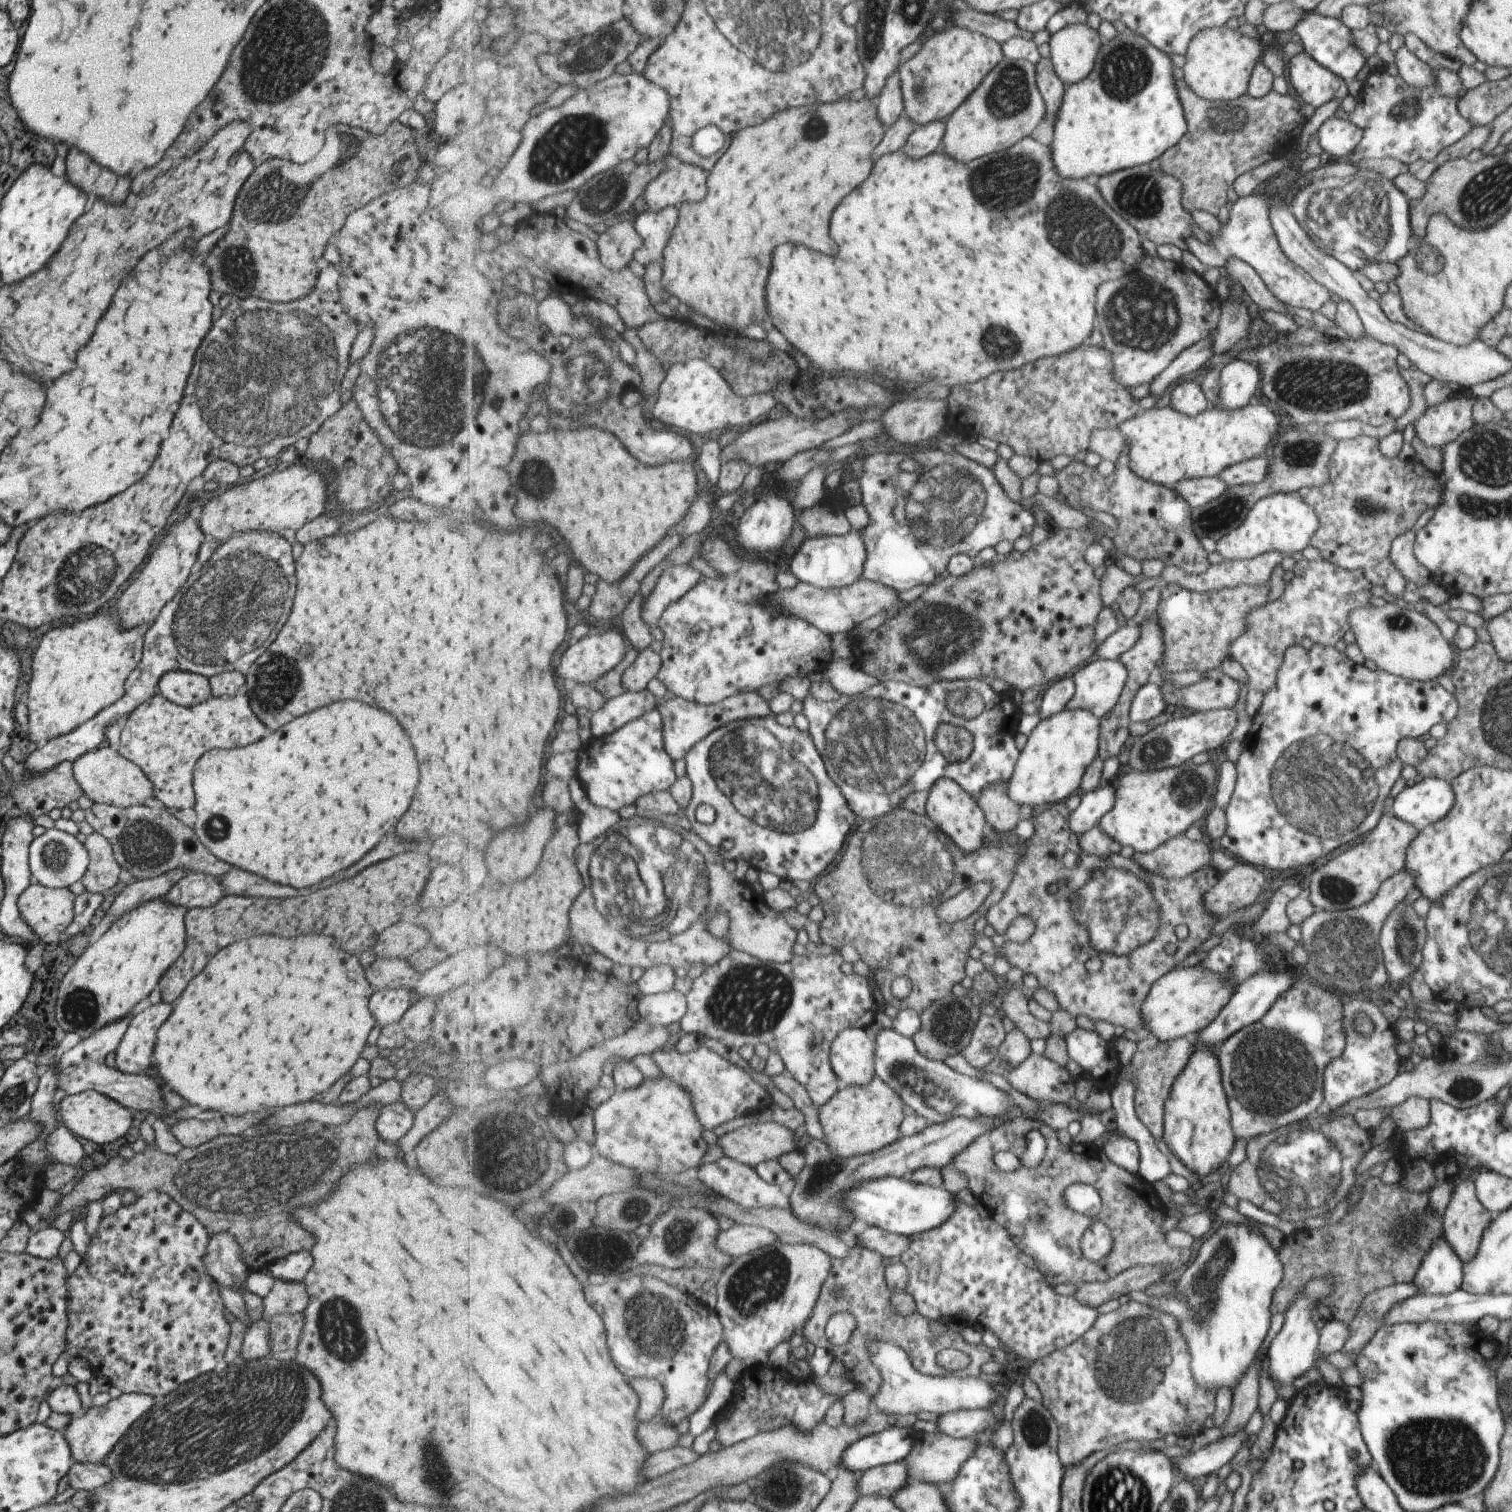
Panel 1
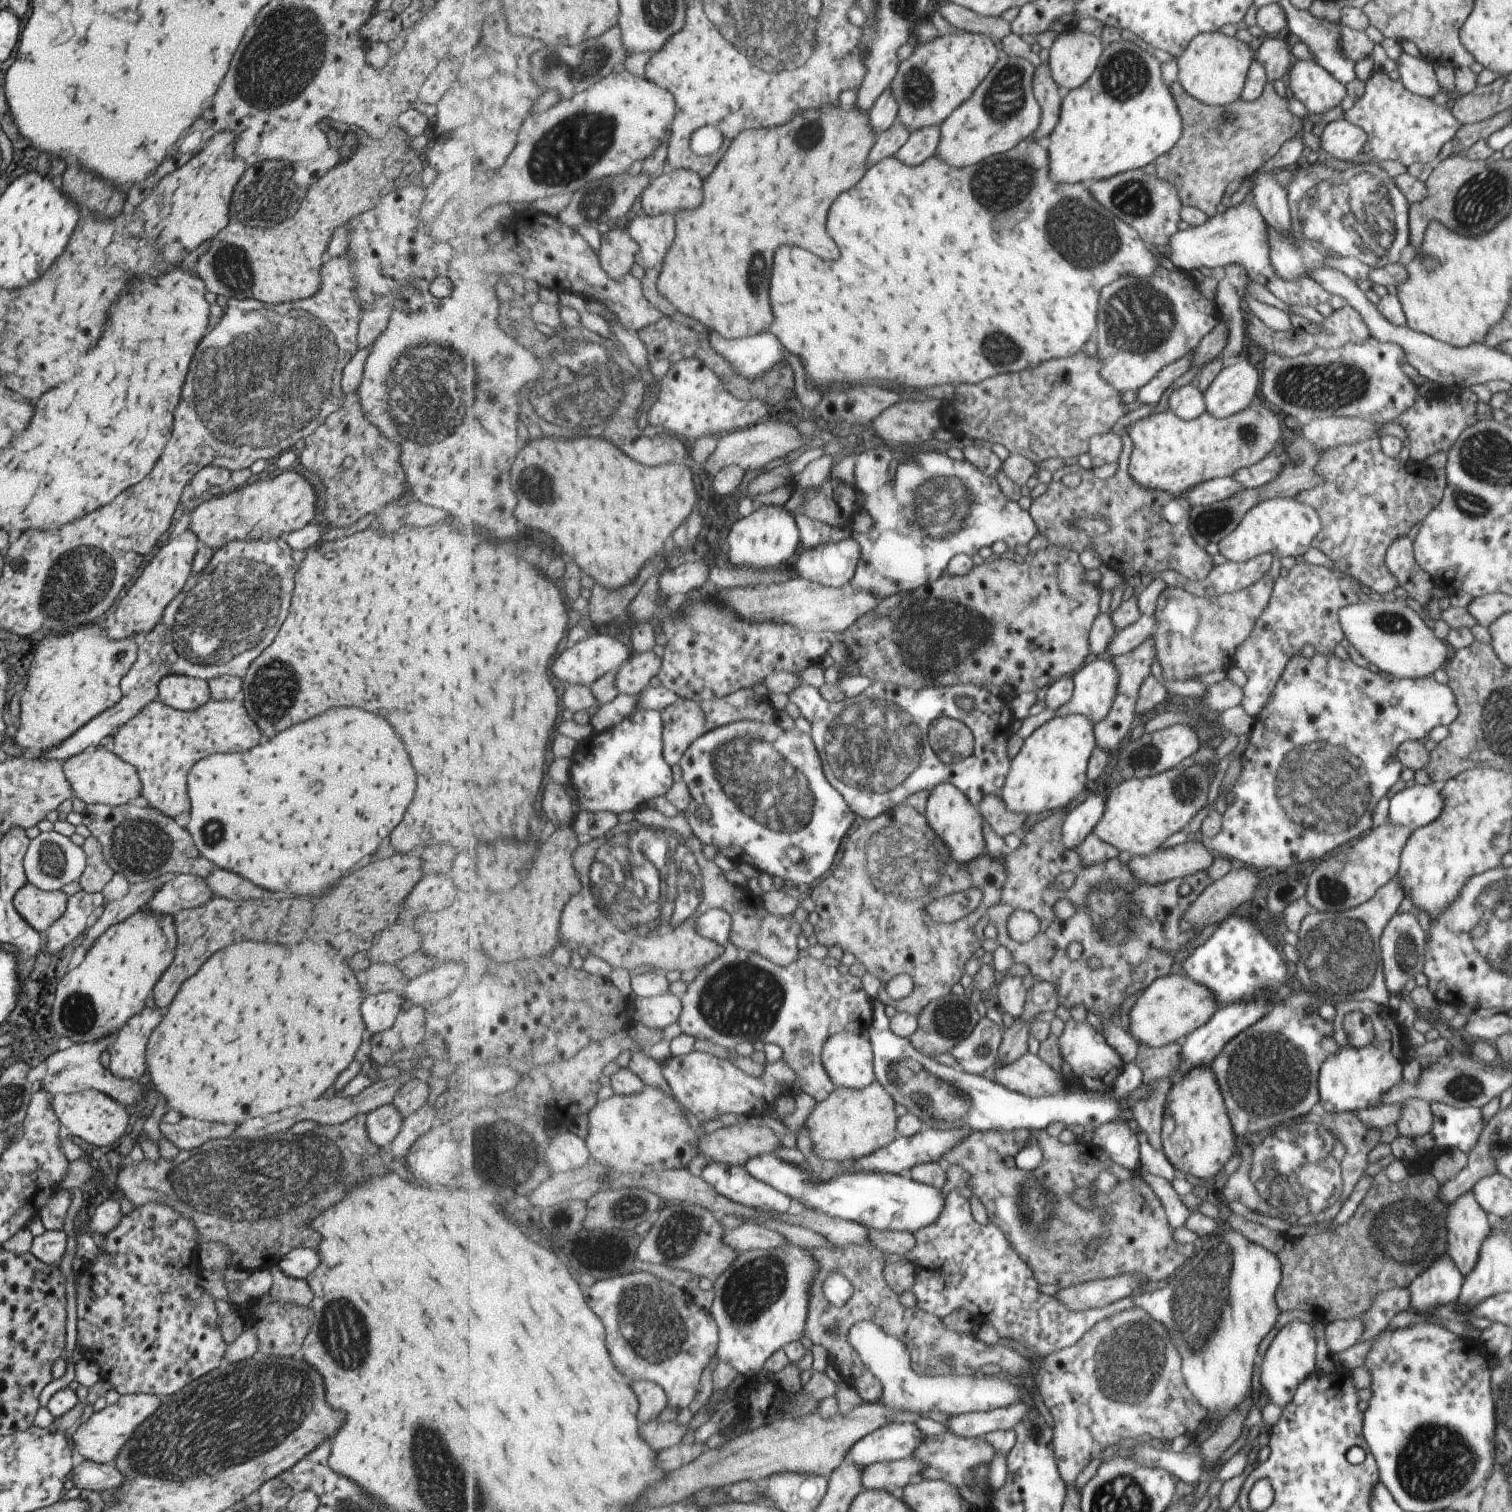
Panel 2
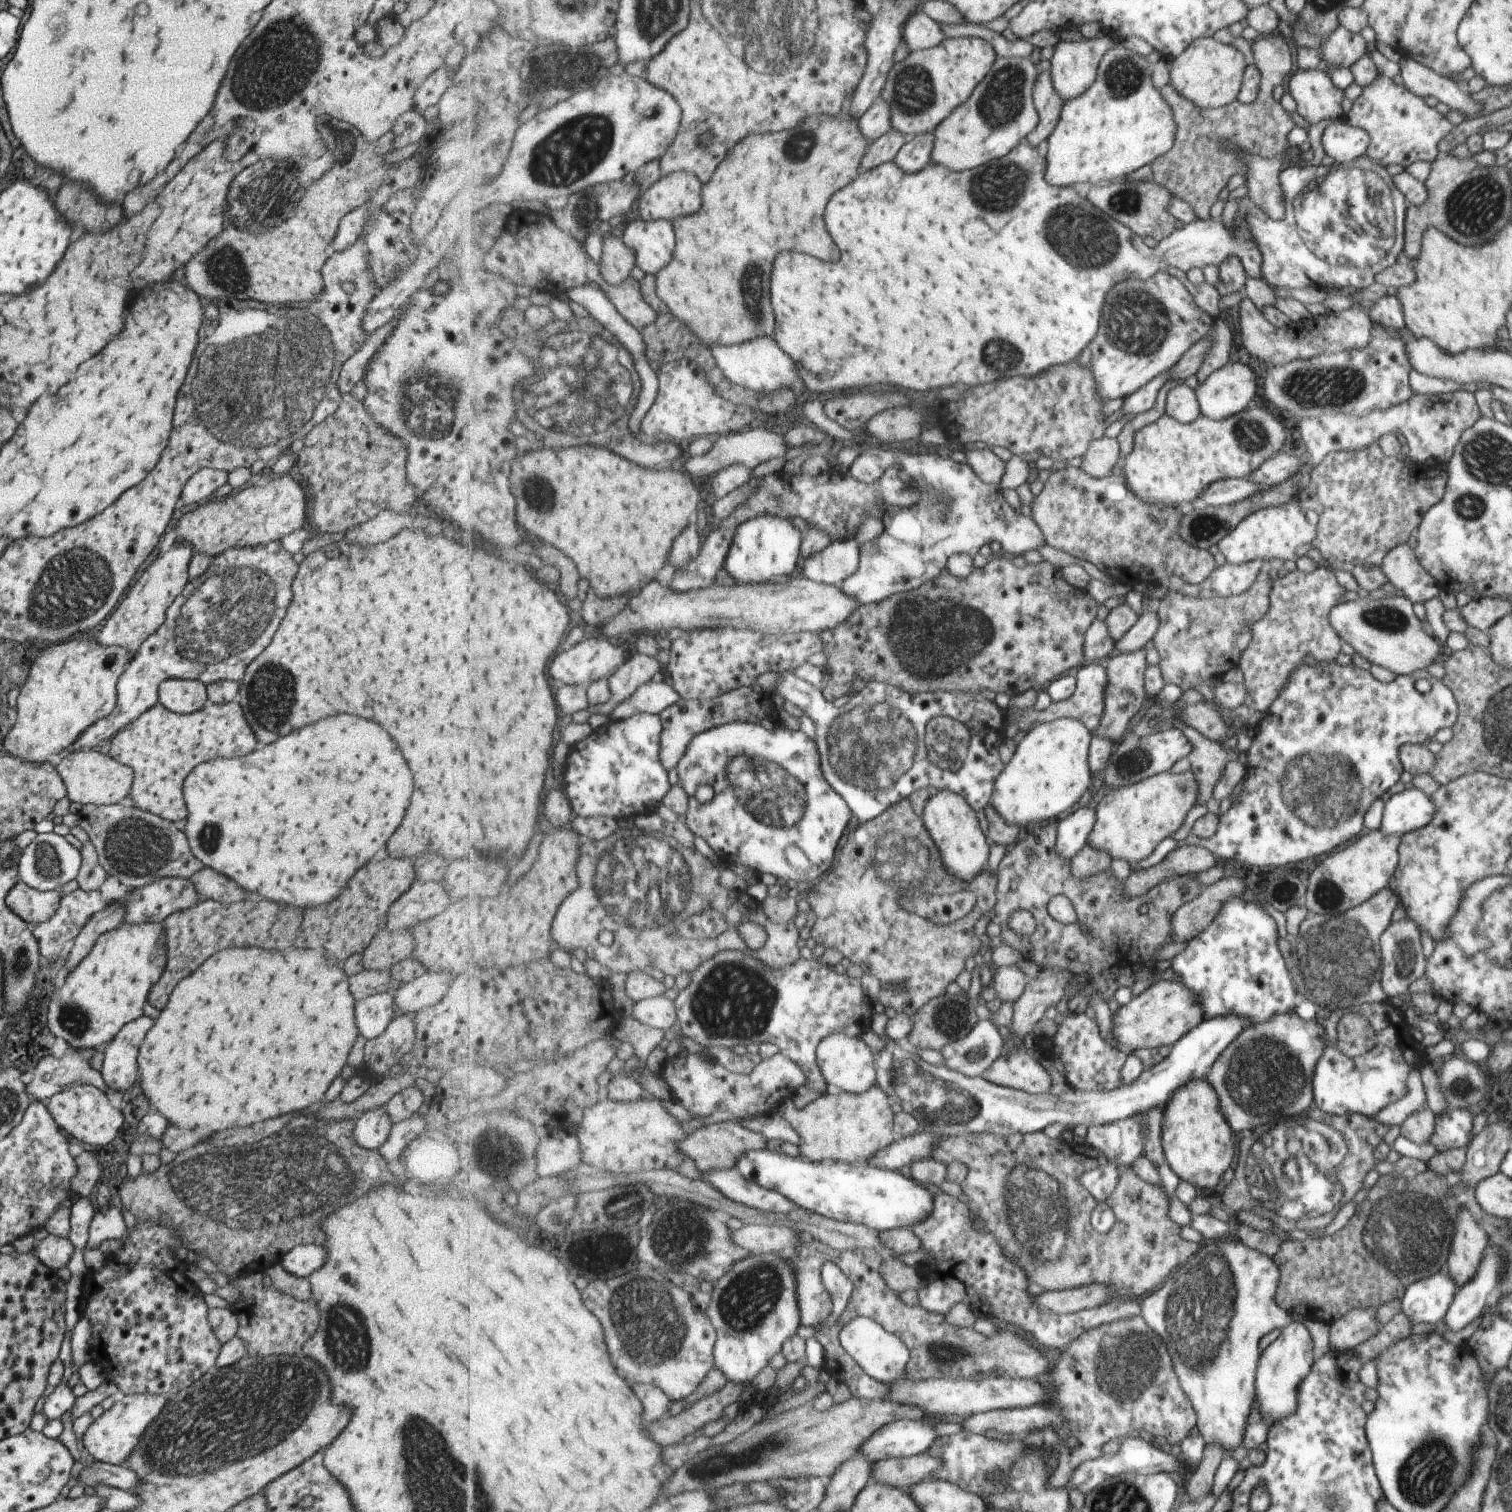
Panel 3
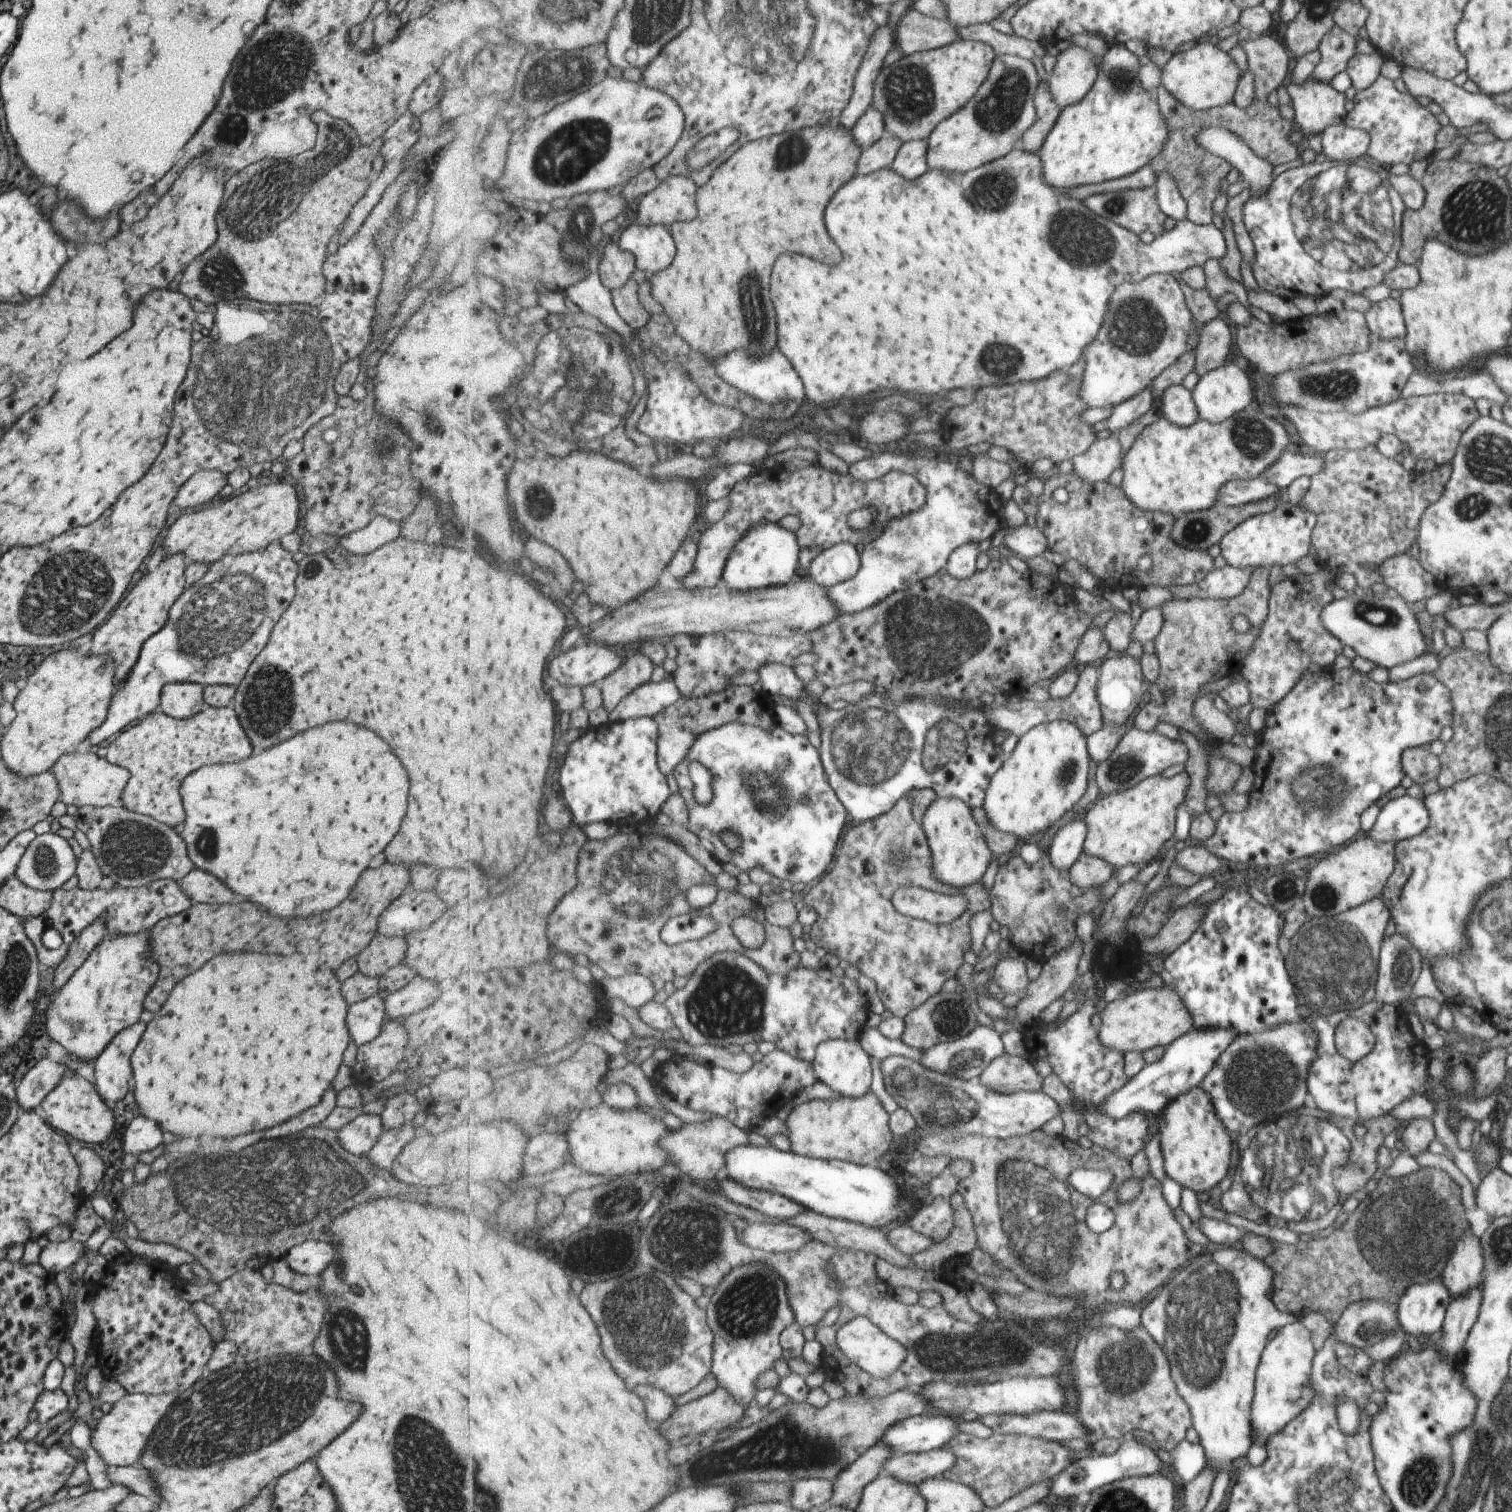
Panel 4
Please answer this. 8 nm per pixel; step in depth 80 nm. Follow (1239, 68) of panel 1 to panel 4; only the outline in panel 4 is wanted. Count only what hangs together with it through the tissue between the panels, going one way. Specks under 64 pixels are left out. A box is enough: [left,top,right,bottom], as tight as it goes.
[1161,41,1239,111]

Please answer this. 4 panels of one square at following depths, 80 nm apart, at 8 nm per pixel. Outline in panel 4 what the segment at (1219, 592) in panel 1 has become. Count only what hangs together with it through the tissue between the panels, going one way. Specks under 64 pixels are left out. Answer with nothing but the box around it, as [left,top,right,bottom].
[1132,567,1271,749]

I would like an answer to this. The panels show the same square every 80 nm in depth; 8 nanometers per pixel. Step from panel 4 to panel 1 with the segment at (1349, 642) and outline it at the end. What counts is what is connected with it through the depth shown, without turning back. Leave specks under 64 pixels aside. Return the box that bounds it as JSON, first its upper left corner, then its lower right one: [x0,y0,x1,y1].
[1350,599,1453,681]

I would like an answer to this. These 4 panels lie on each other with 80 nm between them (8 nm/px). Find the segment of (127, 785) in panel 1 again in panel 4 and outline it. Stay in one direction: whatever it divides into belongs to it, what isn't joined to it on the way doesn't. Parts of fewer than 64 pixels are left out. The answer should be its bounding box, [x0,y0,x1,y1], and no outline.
[50,750,130,807]

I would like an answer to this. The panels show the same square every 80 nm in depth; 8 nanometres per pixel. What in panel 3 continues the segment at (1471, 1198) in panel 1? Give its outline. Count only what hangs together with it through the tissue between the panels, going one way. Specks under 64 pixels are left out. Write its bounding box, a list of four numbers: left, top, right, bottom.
[1445,1204,1488,1288]

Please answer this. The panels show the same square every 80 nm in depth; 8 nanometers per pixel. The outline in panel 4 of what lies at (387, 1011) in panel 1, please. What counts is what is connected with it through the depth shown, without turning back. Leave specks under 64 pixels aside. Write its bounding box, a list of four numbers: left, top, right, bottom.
[347,994,385,1047]

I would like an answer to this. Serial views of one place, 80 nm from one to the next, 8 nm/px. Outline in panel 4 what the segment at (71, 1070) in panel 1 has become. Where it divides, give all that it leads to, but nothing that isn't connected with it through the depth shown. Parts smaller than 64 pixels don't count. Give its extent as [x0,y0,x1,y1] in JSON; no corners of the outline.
[16,1056,67,1111]

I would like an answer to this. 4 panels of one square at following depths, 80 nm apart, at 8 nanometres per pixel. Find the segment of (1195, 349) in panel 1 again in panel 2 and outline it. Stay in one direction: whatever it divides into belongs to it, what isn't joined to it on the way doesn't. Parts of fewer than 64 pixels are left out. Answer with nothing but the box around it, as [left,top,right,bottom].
[1136,351,1192,404]

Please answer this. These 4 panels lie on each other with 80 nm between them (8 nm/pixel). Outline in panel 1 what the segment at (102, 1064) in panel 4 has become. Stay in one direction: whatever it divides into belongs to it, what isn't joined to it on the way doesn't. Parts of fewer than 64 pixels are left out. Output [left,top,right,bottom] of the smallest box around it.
[114,1002,173,1074]

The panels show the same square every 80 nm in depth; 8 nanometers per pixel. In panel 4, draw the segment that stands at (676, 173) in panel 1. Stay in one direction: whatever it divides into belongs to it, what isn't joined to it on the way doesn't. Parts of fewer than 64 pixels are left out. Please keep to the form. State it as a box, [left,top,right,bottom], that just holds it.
[636,175,698,226]

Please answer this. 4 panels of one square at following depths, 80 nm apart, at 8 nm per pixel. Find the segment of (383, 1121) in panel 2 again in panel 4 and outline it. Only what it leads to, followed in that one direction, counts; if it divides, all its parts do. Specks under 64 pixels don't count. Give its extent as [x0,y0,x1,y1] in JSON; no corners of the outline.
[337,1113,382,1156]

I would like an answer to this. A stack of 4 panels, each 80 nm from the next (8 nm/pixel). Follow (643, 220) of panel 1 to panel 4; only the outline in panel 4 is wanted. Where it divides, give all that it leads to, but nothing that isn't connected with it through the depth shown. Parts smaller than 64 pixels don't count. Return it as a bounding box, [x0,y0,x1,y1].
[620,222,676,277]

